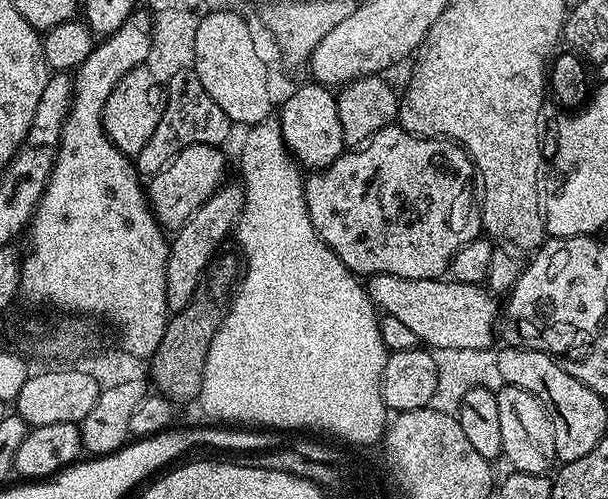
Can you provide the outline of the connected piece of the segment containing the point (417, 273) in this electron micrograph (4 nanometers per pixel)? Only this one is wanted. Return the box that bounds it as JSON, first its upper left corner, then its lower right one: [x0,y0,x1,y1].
[304,125,483,279]

